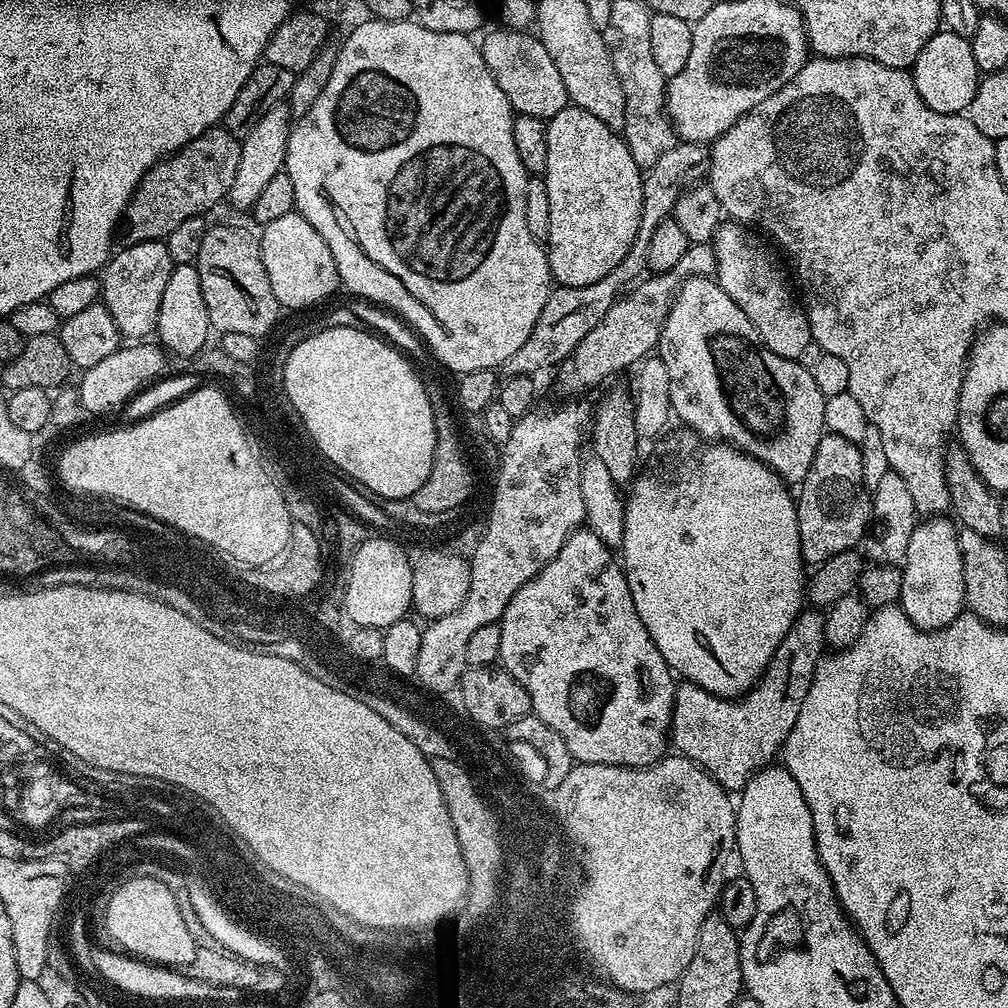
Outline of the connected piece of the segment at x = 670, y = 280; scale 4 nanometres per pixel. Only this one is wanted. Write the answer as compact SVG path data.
M711 243L694 244L682 254L682 262L678 262L672 272L657 272L641 279L614 306L610 306L610 310L606 310L606 318L602 318L602 322L598 322L598 326L594 326L594 330L590 330L590 334L586 334L586 338L582 338L582 342L578 342L575 350L555 369L557 390L565 392L568 398L579 397L576 396L579 392L602 383L611 372L620 372L631 364L639 365L645 357L655 353L677 288L689 276L712 276L715 271L716 251Z

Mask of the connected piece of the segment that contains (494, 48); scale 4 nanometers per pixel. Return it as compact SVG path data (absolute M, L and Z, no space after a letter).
M497 27L497 32L489 34L480 44L480 53L494 74L494 82L502 86L502 94L510 102L513 113L533 116L545 122L551 120L558 110L569 107L566 86L562 83L562 74L554 66L554 58L546 54L546 46L531 31Z

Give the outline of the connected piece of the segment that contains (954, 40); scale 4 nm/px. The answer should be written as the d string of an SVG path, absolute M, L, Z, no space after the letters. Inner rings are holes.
M937 30L930 42L922 46L910 71L914 86L918 86L918 94L922 94L922 102L926 102L930 110L938 110L938 114L967 113L982 79L974 62L972 41L947 30Z

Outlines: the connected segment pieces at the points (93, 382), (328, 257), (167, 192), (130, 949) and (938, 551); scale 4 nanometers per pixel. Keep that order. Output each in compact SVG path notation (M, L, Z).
M152 342L129 343L127 346L120 347L114 354L110 354L110 358L98 362L98 366L83 369L81 376L84 377L81 378L80 384L78 383L78 391L80 405L84 407L85 413L123 409L137 392L165 375L164 367L167 366L169 357L163 347L153 344Z
M293 210L263 225L258 239L262 250L262 266L266 266L266 278L270 278L270 290L284 310L308 310L311 304L320 304L335 288L338 277L330 246L322 242L322 234Z
M217 126L154 165L136 187L122 217L122 236L124 232L125 241L128 244L167 241L170 230L186 222L186 218L208 214L219 200L223 201L227 197L234 174L238 174L239 154L240 140L230 135L227 128Z
M143 878L128 883L128 888L114 894L112 912L102 917L102 923L108 927L109 934L121 944L119 947L125 953L143 961L156 965L188 966L195 958L198 942L190 930L186 930L178 902L174 902L174 894L162 881Z
M943 515L924 518L917 523L914 534L910 534L910 546L906 546L906 554L902 561L902 594L898 606L914 622L914 626L922 632L933 632L939 628L950 626L965 611L964 579L962 578L962 550L958 546L960 537L957 525Z

